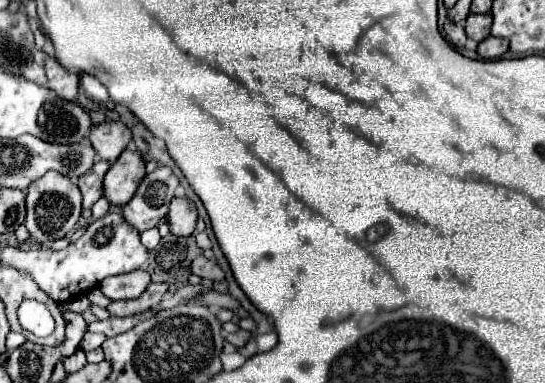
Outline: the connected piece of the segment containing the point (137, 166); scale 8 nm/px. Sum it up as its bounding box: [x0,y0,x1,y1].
[105,149,145,205]

